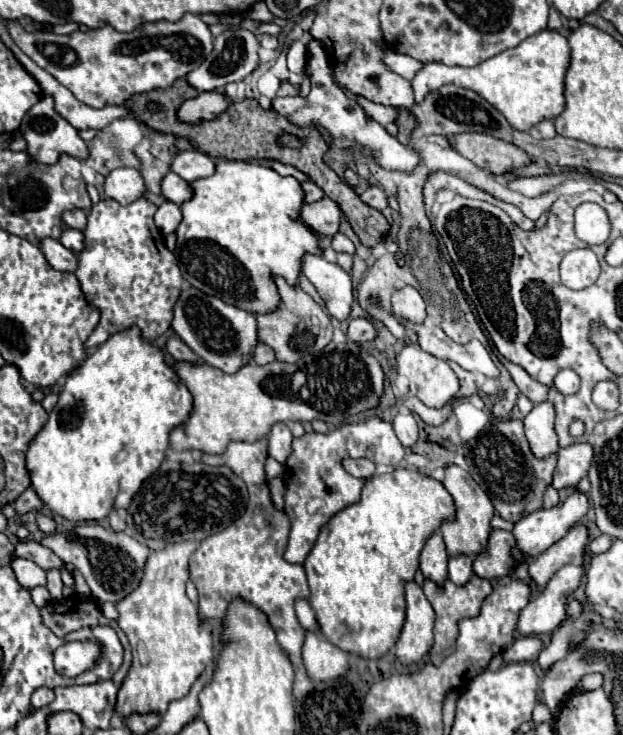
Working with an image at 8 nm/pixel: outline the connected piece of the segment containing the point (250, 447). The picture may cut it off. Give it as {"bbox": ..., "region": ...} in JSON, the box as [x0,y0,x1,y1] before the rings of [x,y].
{"bbox":[190,439,314,701],"region":[[[260,439],[256,443],[232,441],[224,455],[202,455],[202,461],[208,465],[228,465],[248,487],[250,501],[244,517],[230,525],[228,529],[206,537],[200,547],[190,557],[190,579],[194,581],[200,601],[198,615],[202,621],[212,625],[214,633],[222,633],[222,623],[226,617],[226,609],[234,599],[242,599],[254,607],[258,607],[270,621],[270,627],[276,631],[276,641],[282,651],[288,655],[294,665],[294,697],[296,701],[304,699],[310,691],[314,691],[314,683],[308,677],[302,663],[302,643],[304,643],[304,627],[298,623],[294,613],[294,603],[298,599],[308,599],[308,583],[302,565],[286,563],[282,557],[288,543],[290,521],[286,513],[278,513],[272,499],[264,473],[268,441]]]}

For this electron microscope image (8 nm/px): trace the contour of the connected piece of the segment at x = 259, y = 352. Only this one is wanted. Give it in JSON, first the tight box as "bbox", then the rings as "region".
{"bbox":[254,345,276,365],"region":[[[258,345],[256,349],[254,349],[254,363],[256,365],[268,365],[268,363],[272,363],[272,361],[276,361],[276,355],[274,355],[274,351],[268,347],[268,345]]]}

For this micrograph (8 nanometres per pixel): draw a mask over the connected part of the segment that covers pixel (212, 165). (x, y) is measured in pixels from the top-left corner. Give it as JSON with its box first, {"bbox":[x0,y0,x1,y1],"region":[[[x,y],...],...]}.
{"bbox":[172,151,216,181],"region":[[[182,151],[180,155],[174,157],[172,171],[184,177],[186,181],[196,181],[200,177],[210,177],[214,175],[216,169],[216,159],[202,151]]]}

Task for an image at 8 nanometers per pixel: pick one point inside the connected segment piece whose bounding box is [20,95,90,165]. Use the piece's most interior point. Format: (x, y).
(48, 136)

